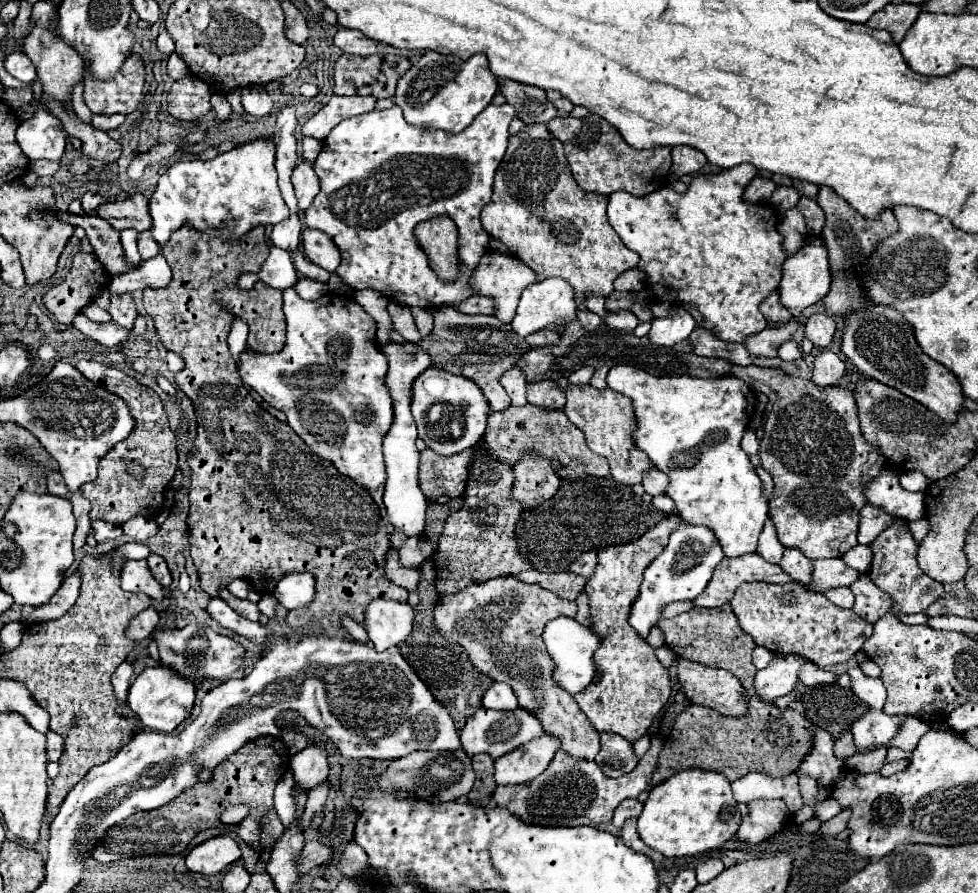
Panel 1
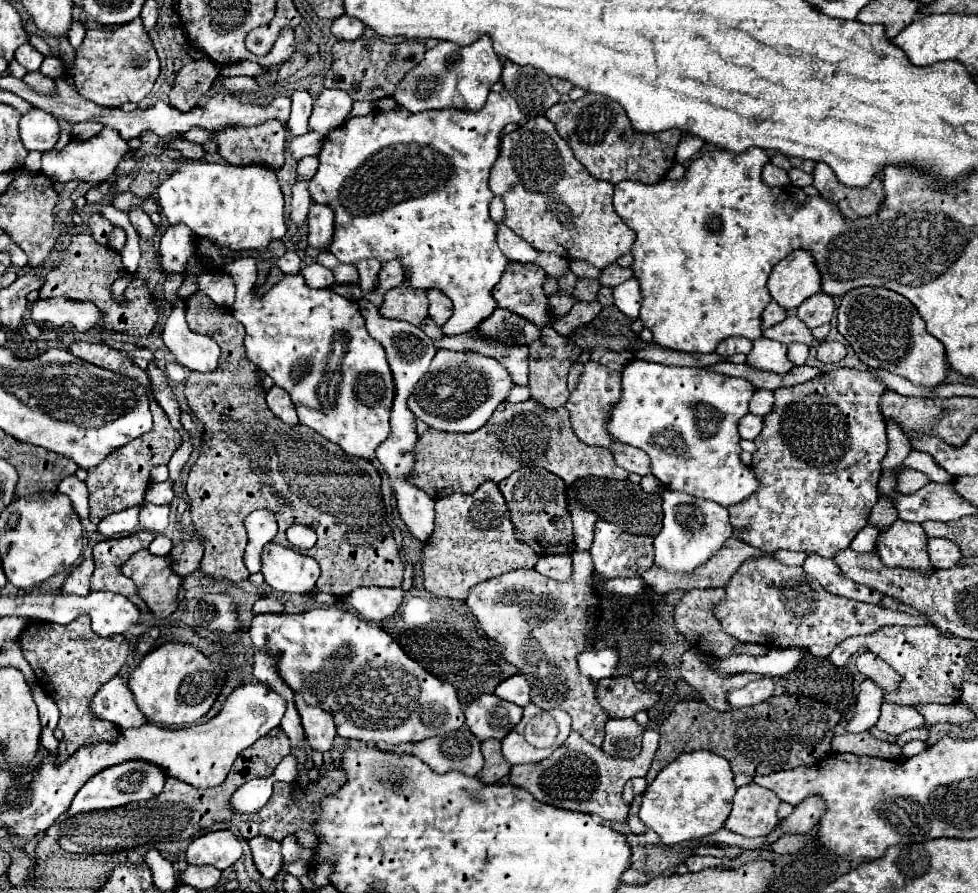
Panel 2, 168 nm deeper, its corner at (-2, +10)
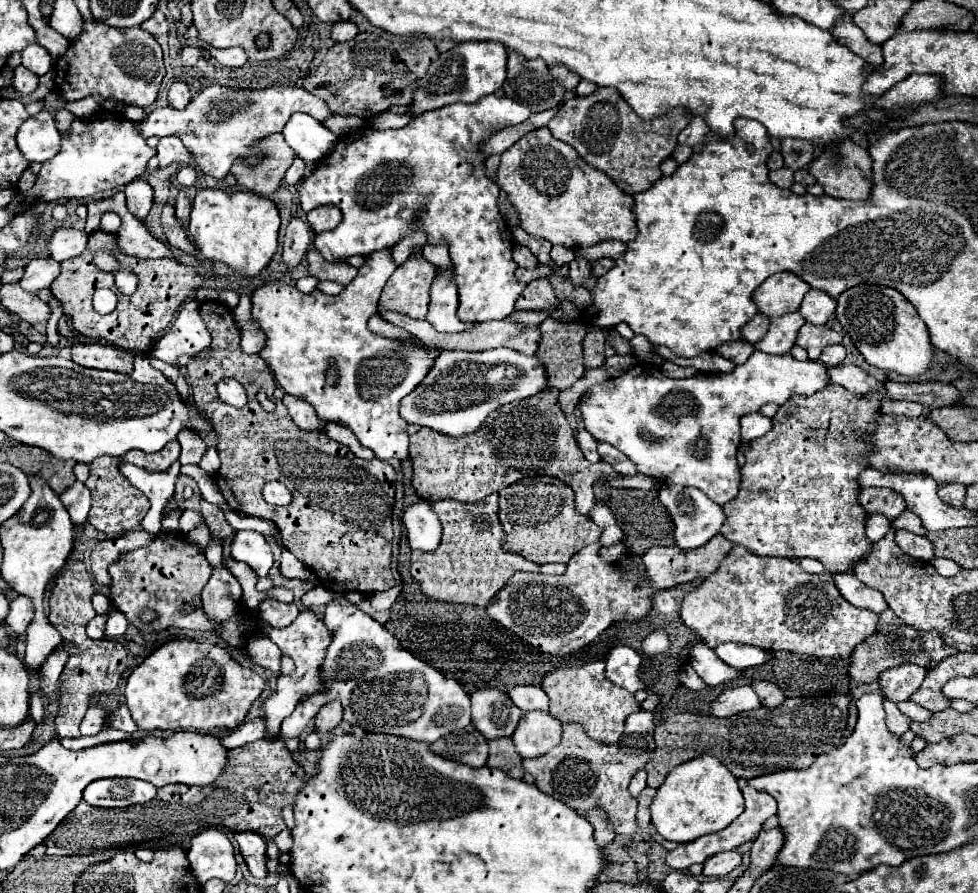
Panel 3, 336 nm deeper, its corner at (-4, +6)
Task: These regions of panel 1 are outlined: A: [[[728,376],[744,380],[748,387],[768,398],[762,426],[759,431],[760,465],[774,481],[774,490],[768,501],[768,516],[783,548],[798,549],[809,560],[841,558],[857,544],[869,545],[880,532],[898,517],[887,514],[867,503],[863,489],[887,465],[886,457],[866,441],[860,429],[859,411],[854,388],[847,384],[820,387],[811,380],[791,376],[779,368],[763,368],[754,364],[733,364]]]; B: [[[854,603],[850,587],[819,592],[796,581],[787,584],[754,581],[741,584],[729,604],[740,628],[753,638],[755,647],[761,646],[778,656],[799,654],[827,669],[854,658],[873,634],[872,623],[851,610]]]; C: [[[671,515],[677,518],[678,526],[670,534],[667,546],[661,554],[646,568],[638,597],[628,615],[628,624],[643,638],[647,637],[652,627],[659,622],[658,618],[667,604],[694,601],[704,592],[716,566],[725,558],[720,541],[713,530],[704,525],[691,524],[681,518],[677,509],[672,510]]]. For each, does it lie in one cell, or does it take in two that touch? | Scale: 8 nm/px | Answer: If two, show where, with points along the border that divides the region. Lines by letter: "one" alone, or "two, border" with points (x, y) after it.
A: two, border (867, 503), (861, 508), (858, 515), (858, 528), (856, 532), (856, 541), (858, 543)
B: two, border (819, 592), (834, 604), (850, 609)
C: one

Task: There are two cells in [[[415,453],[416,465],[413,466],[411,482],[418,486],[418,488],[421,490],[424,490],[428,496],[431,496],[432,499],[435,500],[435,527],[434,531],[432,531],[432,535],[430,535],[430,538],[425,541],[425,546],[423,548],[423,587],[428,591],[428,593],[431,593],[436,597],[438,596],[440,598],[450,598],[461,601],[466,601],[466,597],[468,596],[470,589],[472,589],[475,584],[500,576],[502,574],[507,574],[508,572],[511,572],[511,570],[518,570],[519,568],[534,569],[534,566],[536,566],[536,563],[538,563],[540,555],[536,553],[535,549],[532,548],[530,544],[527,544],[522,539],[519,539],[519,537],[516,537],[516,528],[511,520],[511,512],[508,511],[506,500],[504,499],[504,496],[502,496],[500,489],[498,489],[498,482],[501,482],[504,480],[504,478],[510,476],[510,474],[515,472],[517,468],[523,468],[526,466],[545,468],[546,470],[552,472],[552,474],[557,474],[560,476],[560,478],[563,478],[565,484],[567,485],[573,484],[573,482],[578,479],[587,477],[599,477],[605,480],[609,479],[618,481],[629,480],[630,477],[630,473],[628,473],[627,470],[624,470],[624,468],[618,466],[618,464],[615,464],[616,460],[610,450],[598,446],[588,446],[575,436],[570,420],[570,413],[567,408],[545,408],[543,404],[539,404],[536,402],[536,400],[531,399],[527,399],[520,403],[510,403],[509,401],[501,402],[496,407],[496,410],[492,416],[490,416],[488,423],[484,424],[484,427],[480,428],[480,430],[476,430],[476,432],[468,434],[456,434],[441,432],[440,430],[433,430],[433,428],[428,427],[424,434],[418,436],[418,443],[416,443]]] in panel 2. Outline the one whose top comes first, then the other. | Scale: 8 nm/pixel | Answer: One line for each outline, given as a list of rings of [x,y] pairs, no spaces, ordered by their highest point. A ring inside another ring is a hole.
[[[531,399],[520,403],[501,402],[490,416],[488,423],[476,432],[456,434],[433,430],[433,428],[428,427],[424,434],[418,436],[415,453],[416,465],[413,466],[411,482],[424,490],[435,501],[454,493],[472,494],[485,480],[501,482],[512,472],[515,472],[517,468],[526,466],[545,468],[552,474],[557,474],[560,478],[563,478],[567,485],[587,477],[618,481],[629,480],[630,477],[627,470],[615,464],[616,460],[610,450],[598,446],[588,446],[575,436],[567,408],[545,408],[543,404]]]
[[[485,480],[484,482],[480,483],[478,489],[472,492],[472,494],[454,493],[435,501],[434,531],[432,531],[432,535],[430,535],[430,538],[425,541],[425,546],[423,548],[423,587],[425,590],[428,591],[428,593],[431,593],[436,597],[438,596],[440,598],[450,598],[454,600],[466,601],[466,597],[468,596],[470,589],[472,589],[475,584],[478,584],[490,578],[500,576],[502,574],[507,574],[508,572],[511,572],[511,570],[518,570],[519,568],[534,569],[534,566],[536,566],[536,563],[538,563],[539,558],[540,555],[536,553],[535,549],[532,548],[530,544],[527,544],[522,539],[519,539],[519,537],[516,537],[516,528],[511,520],[511,512],[508,511],[508,505],[506,504],[506,500],[504,499],[504,496],[502,496],[502,492],[500,492],[500,489],[498,489],[498,483],[494,482],[493,480]]]

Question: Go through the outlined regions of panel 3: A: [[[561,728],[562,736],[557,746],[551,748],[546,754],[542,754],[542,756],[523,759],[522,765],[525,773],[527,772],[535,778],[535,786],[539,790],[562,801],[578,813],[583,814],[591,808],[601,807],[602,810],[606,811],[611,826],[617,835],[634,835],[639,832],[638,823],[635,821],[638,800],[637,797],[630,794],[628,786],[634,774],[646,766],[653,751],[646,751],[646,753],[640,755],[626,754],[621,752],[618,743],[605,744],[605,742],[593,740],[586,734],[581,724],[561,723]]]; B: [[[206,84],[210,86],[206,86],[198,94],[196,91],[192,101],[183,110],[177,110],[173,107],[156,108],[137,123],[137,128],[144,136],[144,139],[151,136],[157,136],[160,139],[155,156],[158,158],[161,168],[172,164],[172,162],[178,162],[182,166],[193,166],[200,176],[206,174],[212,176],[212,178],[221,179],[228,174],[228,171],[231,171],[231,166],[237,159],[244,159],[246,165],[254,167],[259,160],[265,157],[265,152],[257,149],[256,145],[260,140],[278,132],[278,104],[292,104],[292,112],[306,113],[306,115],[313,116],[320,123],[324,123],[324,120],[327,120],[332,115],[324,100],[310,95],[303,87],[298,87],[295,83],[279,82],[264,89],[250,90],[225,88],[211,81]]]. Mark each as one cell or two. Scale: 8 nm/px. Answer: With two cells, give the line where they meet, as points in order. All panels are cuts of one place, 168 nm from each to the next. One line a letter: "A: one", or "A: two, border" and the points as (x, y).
A: one
B: two, border (159, 138), (170, 134), (176, 136), (194, 159), (194, 166)

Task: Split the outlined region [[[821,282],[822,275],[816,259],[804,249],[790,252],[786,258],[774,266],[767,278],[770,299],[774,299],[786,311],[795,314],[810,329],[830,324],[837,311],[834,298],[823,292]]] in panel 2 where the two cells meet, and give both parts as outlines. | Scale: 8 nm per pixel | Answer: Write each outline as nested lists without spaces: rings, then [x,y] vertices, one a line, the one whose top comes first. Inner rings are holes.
[[[798,249],[774,266],[767,278],[770,299],[791,313],[802,302],[822,292],[822,275],[808,250]]]
[[[822,291],[802,302],[793,314],[808,328],[816,328],[823,324],[830,324],[837,311],[834,303],[834,298]]]

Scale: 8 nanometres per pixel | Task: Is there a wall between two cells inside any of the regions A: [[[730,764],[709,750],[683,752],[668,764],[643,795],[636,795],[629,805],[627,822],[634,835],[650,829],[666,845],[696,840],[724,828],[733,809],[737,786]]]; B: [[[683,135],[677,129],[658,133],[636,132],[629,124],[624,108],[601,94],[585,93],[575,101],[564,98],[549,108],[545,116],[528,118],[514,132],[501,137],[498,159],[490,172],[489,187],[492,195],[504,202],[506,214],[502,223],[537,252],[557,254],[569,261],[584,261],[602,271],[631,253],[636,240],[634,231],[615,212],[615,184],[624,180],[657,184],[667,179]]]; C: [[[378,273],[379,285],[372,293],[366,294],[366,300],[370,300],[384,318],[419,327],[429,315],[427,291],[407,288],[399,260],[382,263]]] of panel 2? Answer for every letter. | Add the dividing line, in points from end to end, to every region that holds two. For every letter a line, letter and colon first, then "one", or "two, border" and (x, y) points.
A: two, border (641, 795), (637, 817), (646, 828)
B: two, border (544, 117), (553, 123), (555, 130), (569, 146), (573, 155), (594, 177), (614, 184)
C: two, border (404, 281), (391, 287), (382, 296), (383, 299), (379, 309)

